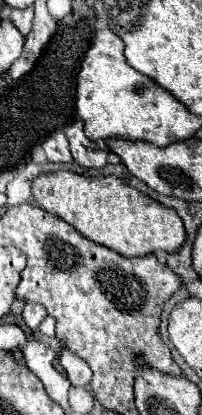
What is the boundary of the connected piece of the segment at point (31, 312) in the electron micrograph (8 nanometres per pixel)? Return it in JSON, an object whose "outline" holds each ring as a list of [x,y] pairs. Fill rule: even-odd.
{"outline":[[[26,304],[26,306],[24,306],[24,312],[22,312],[22,318],[24,318],[26,326],[28,326],[32,332],[38,330],[40,322],[42,322],[46,316],[48,316],[48,312],[46,312],[46,308],[42,308],[42,304]]]}

